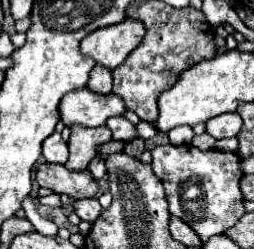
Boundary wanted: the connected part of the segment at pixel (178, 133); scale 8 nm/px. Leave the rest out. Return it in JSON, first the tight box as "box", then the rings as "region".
{"box":[169,125,195,145],"region":[[[187,125],[173,127],[171,133],[169,133],[169,141],[171,141],[171,145],[189,145],[193,137],[195,137],[195,133],[193,133],[193,129],[187,127]]]}

